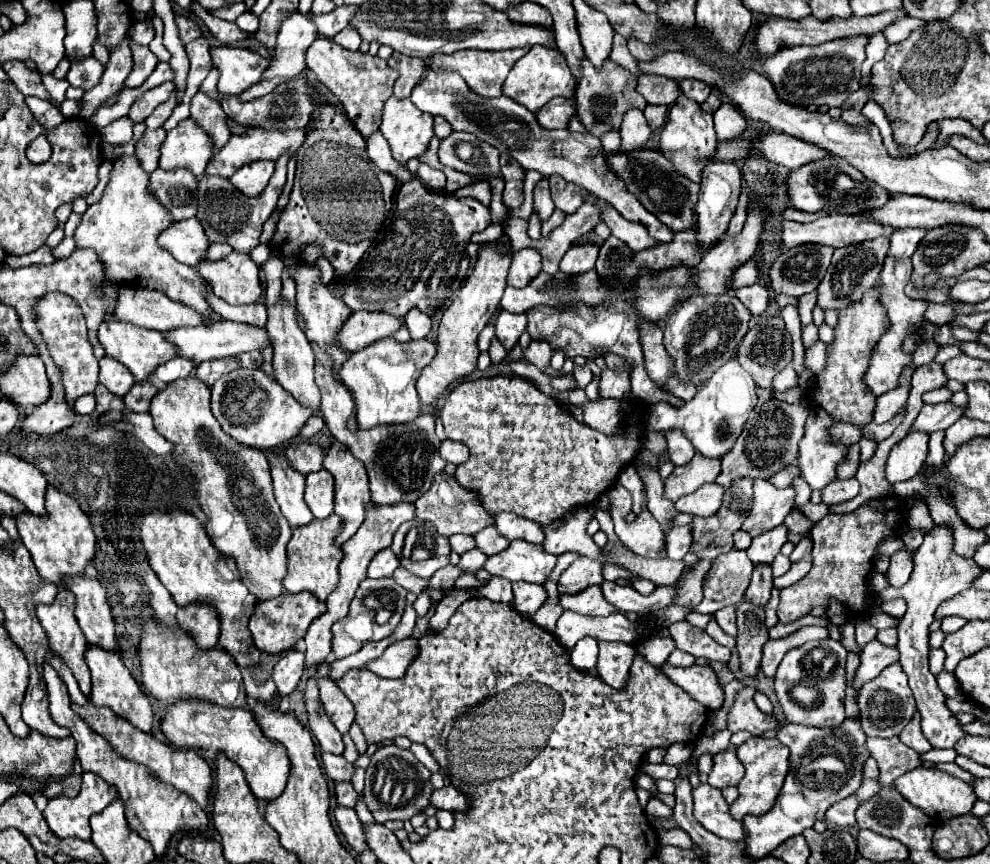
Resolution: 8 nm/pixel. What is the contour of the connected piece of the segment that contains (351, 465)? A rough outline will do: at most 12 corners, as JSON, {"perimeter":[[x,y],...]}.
{"perimeter":[[338,441],[324,459],[334,477],[342,545],[358,531],[370,499],[364,463]]}

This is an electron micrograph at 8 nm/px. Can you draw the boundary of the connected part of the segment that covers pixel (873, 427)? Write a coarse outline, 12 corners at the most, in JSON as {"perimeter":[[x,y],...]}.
{"perimeter":[[904,411],[892,423],[868,423],[862,437],[880,443],[902,423]]}

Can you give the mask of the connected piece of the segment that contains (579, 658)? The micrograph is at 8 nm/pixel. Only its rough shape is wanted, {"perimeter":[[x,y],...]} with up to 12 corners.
{"perimeter":[[582,639],[570,651],[576,669],[596,675],[598,641]]}

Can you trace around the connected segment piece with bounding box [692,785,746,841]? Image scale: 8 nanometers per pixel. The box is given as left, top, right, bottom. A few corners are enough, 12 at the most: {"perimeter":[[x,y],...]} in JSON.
{"perimeter":[[692,789],[694,817],[710,833],[732,841],[746,837],[732,819],[720,789]]}

